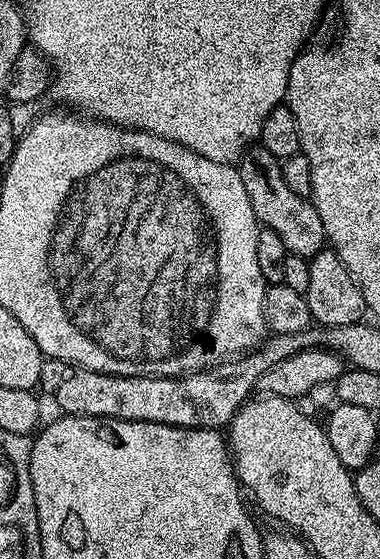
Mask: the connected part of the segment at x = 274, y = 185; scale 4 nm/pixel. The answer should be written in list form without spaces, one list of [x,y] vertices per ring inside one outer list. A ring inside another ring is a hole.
[[[256,144],[241,154],[238,169],[242,184],[246,184],[246,196],[250,196],[250,208],[254,208],[257,223],[277,234],[282,244],[286,244],[289,254],[310,260],[319,250],[325,249],[322,216],[318,216],[305,195],[292,191],[290,184],[286,184],[281,159],[273,156],[266,147]]]

